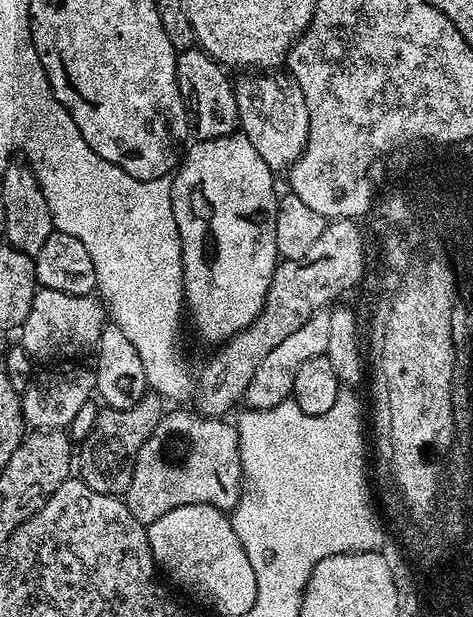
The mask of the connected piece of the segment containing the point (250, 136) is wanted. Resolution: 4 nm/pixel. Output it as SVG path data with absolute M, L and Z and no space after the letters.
M252 74L249 80L235 85L236 101L238 102L239 131L258 150L258 158L266 162L266 166L273 174L287 173L297 158L304 153L308 144L308 131L310 130L310 114L306 106L306 98L302 98L302 86L293 80L291 75L276 76L280 74Z

